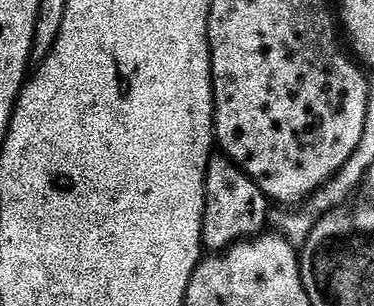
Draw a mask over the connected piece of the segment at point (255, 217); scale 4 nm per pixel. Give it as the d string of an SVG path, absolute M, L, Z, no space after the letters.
M213 156L209 160L208 168L204 170L203 248L208 251L223 251L237 241L257 236L265 228L264 216L267 215L268 208L270 202L255 181L248 178L227 157Z

